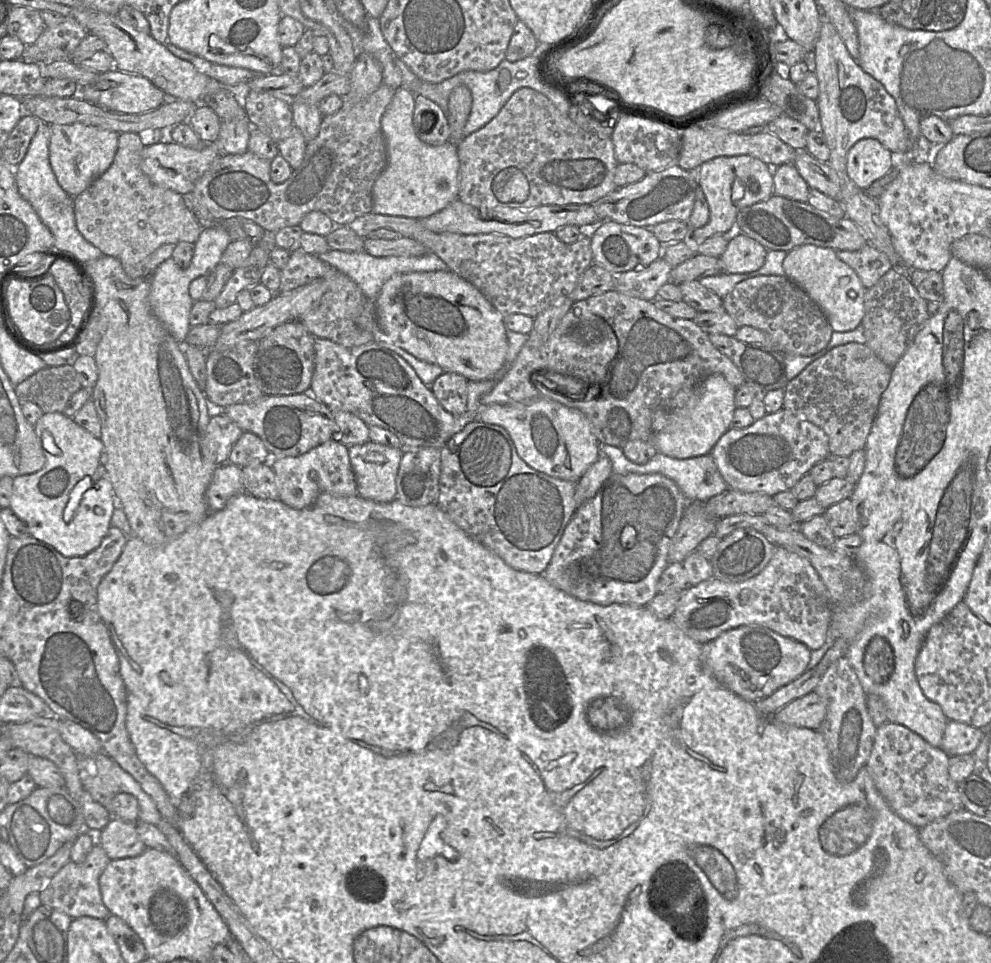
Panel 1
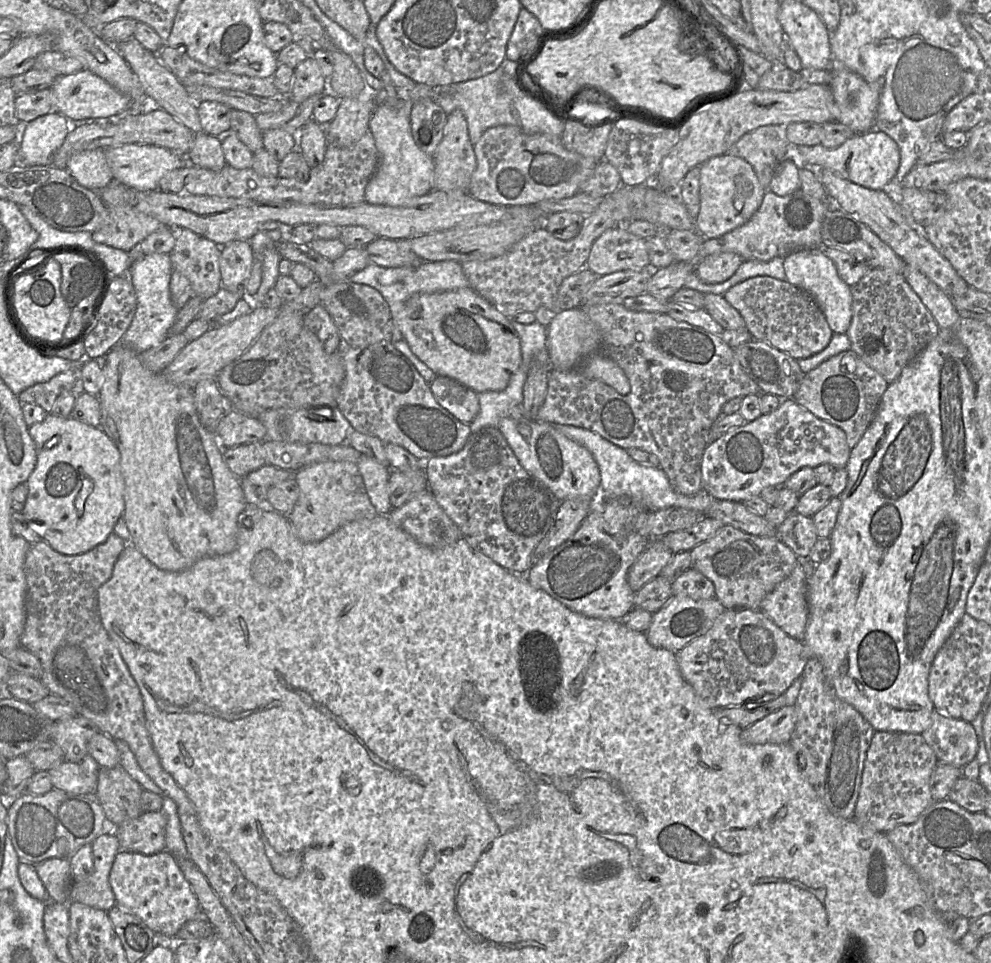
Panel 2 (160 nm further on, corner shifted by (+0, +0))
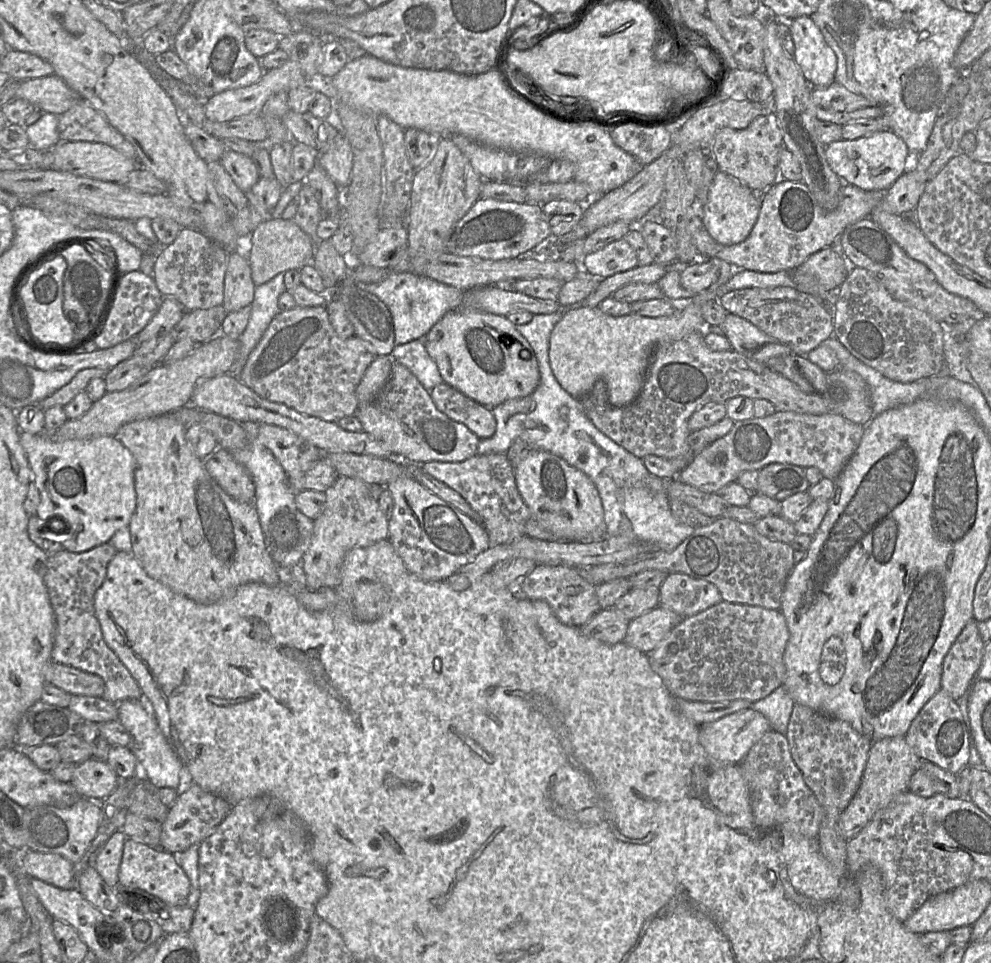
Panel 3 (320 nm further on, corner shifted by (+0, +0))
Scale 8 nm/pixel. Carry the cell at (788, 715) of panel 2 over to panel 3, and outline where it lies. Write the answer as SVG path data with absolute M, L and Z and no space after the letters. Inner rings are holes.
M749 708L701 725L699 742L715 766L739 764L751 747L770 729L770 724L764 715Z

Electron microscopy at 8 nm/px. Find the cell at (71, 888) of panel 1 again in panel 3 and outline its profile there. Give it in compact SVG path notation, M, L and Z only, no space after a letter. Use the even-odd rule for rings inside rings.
M123 831L114 832L95 860L95 868L105 883L116 888L125 841L129 839Z

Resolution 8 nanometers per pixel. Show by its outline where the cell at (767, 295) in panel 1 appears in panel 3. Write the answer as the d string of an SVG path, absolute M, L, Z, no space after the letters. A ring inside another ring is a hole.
M795 287L744 288L725 293L719 303L729 313L744 318L766 335L787 345L793 354L806 356L833 336L833 313L826 303Z

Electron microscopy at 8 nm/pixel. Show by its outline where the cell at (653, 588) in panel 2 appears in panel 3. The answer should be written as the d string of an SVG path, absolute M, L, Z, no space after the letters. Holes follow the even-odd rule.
M656 586L631 589L620 597L614 608L631 620L657 607L660 603L660 589Z

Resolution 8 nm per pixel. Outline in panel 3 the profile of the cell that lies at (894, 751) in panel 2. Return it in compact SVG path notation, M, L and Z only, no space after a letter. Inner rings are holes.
M905 736L886 737L871 745L859 788L838 820L840 834L847 841L854 838L869 823L874 814L885 808L898 794L908 790L912 775L922 759L908 745Z

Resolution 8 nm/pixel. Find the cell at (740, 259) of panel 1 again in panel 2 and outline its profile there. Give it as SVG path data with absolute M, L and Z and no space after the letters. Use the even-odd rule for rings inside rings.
M732 252L714 253L703 258L695 267L698 278L708 284L729 279L744 260Z

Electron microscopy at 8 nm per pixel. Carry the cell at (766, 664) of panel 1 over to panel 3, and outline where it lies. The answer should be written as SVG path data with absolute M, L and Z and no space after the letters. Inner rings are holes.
M722 601L694 616L683 618L683 620L677 626L675 626L671 632L652 651L645 654L648 657L651 668L656 674L659 675L665 687L675 698L683 698L688 701L697 702L746 700L752 703L767 697L775 689L783 685L786 674L786 668L784 664L784 651L788 639L789 630L786 620L780 610Z

